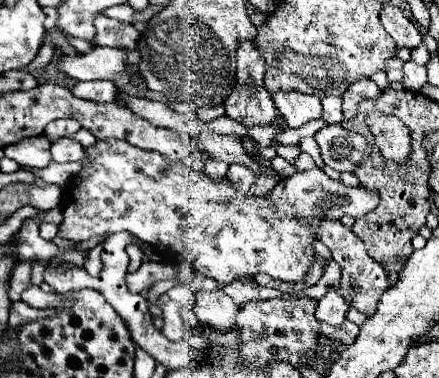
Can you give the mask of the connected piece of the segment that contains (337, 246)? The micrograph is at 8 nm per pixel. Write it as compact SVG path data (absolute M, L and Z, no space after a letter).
M324 221L318 229L316 229L316 235L318 239L330 247L332 251L332 259L342 267L342 281L340 281L340 287L342 287L342 295L348 297L350 305L354 305L360 313L364 315L370 315L374 313L374 305L380 301L382 293L388 289L388 275L386 271L382 269L380 263L376 263L372 257L368 257L366 253L366 247L362 243L362 239L358 239L350 229L346 229L340 221Z

